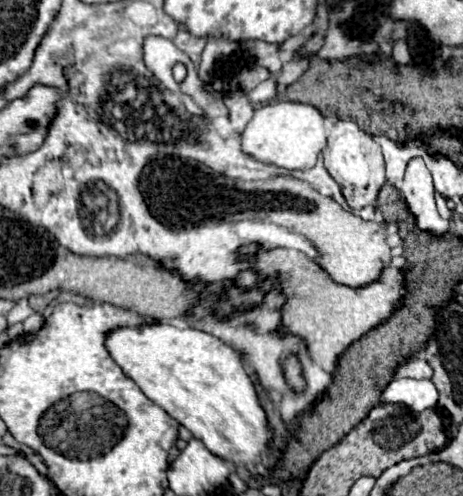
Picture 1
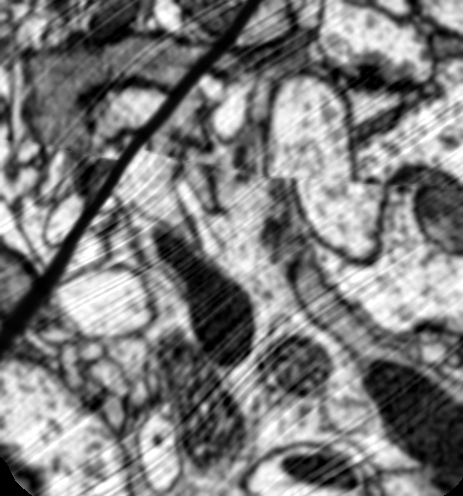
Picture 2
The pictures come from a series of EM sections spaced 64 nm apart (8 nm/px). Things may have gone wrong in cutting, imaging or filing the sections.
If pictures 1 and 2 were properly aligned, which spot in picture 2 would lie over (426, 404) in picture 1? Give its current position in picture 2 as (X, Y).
(174, 6)

